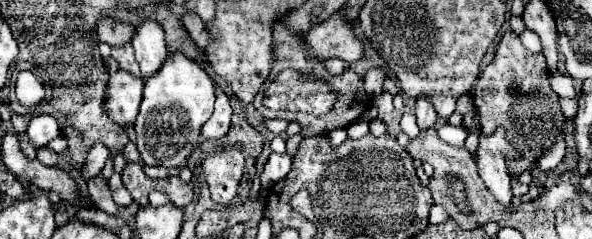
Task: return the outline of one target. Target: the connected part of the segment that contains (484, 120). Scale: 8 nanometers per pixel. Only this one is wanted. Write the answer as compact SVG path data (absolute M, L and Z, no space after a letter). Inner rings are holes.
M506 32L502 36L494 60L480 74L474 86L474 104L480 116L481 134L492 134L498 126L502 126L506 128L506 140L510 140L512 146L520 146L520 158L510 158L508 162L510 174L526 172L546 150L556 144L568 122L560 110L558 94L550 88L544 54L526 50L520 36L514 32ZM512 82L518 82L518 92L510 92Z

